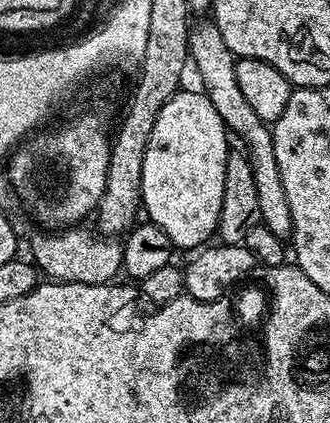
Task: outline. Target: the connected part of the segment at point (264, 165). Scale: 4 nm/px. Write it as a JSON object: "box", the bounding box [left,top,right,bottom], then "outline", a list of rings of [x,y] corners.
{"box":[188,18,293,240],"outline":[[[207,18],[199,23],[196,21],[190,27],[188,48],[193,68],[196,68],[201,78],[203,92],[211,100],[211,104],[214,105],[220,118],[224,120],[226,129],[232,135],[241,136],[245,144],[243,146],[253,168],[257,196],[259,196],[260,221],[267,228],[271,228],[271,232],[278,234],[282,240],[288,239],[293,233],[291,208],[287,204],[287,196],[283,191],[282,177],[279,176],[272,129],[268,123],[263,122],[252,111],[251,104],[244,99],[243,92],[240,91],[239,82],[235,75],[236,55],[227,48],[223,36],[219,33],[218,26]]]}

